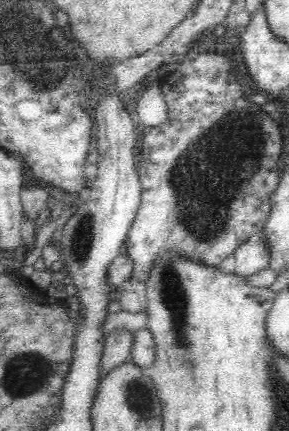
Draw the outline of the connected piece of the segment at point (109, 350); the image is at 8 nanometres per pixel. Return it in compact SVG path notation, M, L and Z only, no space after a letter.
M116 330L104 341L100 362L98 362L98 383L111 371L130 361L134 335L127 330Z

